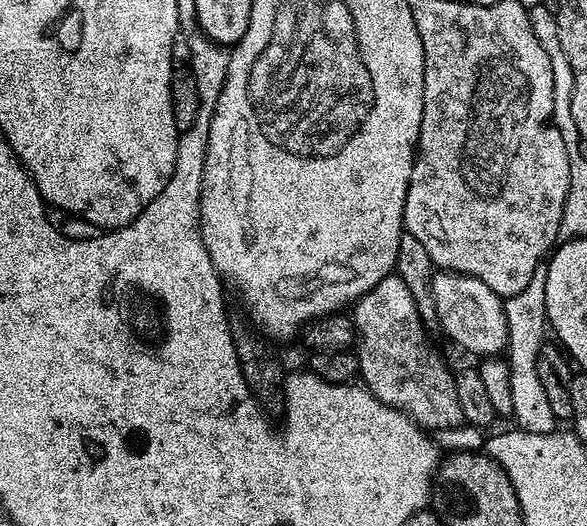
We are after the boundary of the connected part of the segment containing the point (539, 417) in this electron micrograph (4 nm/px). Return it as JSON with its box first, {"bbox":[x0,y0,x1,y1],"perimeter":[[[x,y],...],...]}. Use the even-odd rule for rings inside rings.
{"bbox":[503,262,557,433],"perimeter":[[[542,262],[535,267],[534,273],[525,288],[519,293],[508,296],[503,303],[505,316],[509,327],[509,343],[505,355],[509,365],[511,383],[512,418],[522,430],[533,433],[547,433],[556,430],[557,418],[547,400],[547,393],[540,384],[538,373],[539,349],[545,345],[545,331],[547,333],[545,283],[548,267]]]}

